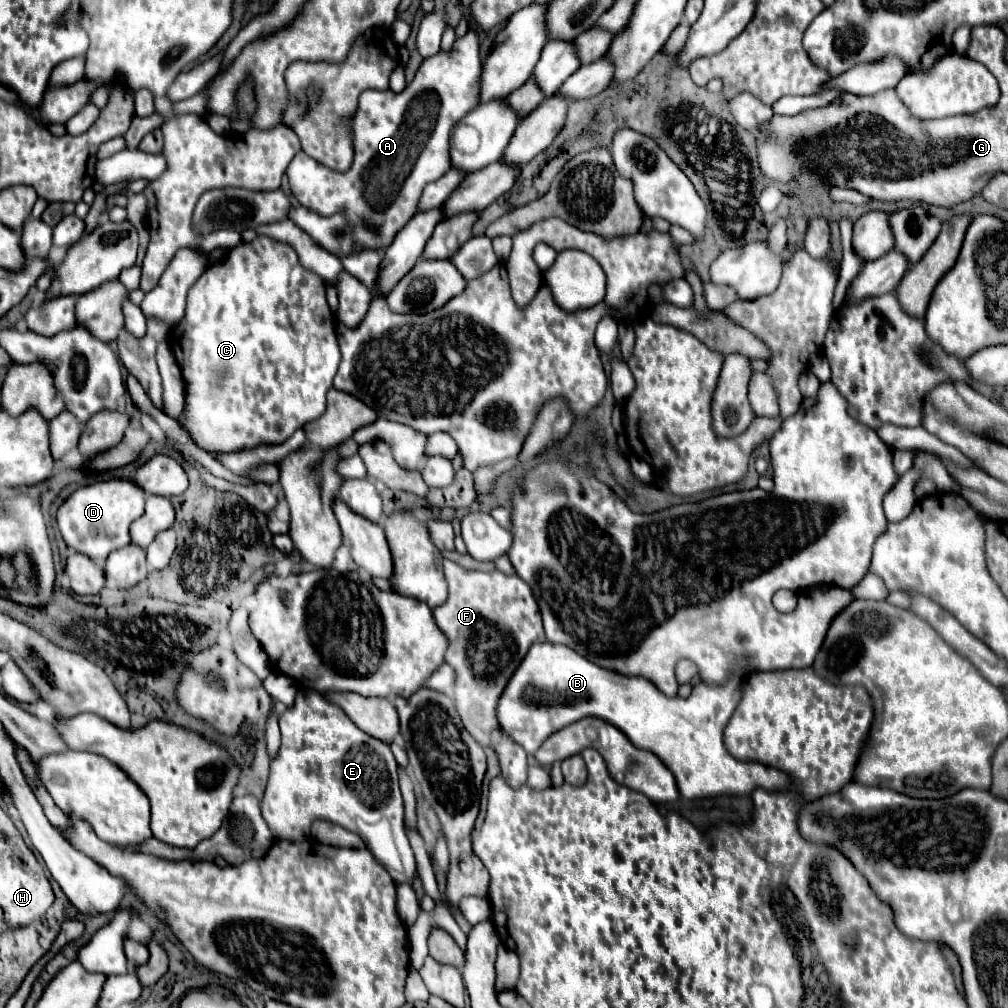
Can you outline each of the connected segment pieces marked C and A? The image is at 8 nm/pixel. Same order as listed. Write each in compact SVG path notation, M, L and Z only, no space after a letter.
M256 236L252 242L242 242L234 250L226 254L224 260L210 264L204 274L192 284L186 300L186 314L180 320L178 326L170 330L168 342L170 348L180 364L182 378L186 384L186 402L182 408L182 414L178 418L180 426L190 434L194 444L202 448L204 452L214 452L214 454L230 454L230 452L240 452L240 450L252 450L262 444L282 444L286 442L296 430L304 428L304 424L320 418L326 408L326 392L332 388L332 378L338 370L340 364L340 348L338 348L338 338L336 338L336 318L326 302L326 282L316 276L312 270L304 268L298 260L298 254L292 246L270 240L268 236Z
M468 30L464 38L458 38L450 52L438 52L432 58L426 58L418 68L414 80L404 88L404 92L394 94L392 90L366 90L360 94L358 110L350 120L352 142L354 142L354 164L348 172L336 172L316 162L304 152L298 152L288 164L286 176L290 182L290 190L294 198L308 210L320 216L332 216L336 212L344 214L348 224L352 224L352 238L356 246L366 250L386 250L396 232L418 212L420 192L426 184L444 176L450 166L450 132L456 122L480 104L480 54L478 54L478 34L476 30Z

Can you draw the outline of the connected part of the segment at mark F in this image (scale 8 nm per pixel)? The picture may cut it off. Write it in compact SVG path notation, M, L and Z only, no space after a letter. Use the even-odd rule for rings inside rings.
M444 560L444 574L450 596L444 606L434 610L434 620L444 636L448 636L448 652L444 662L456 672L452 700L464 728L472 734L472 738L478 744L496 750L506 784L510 788L520 788L526 784L528 754L520 744L502 732L496 720L496 704L528 648L534 642L546 640L536 598L530 586L516 574L506 576L498 570L464 570L450 560Z

